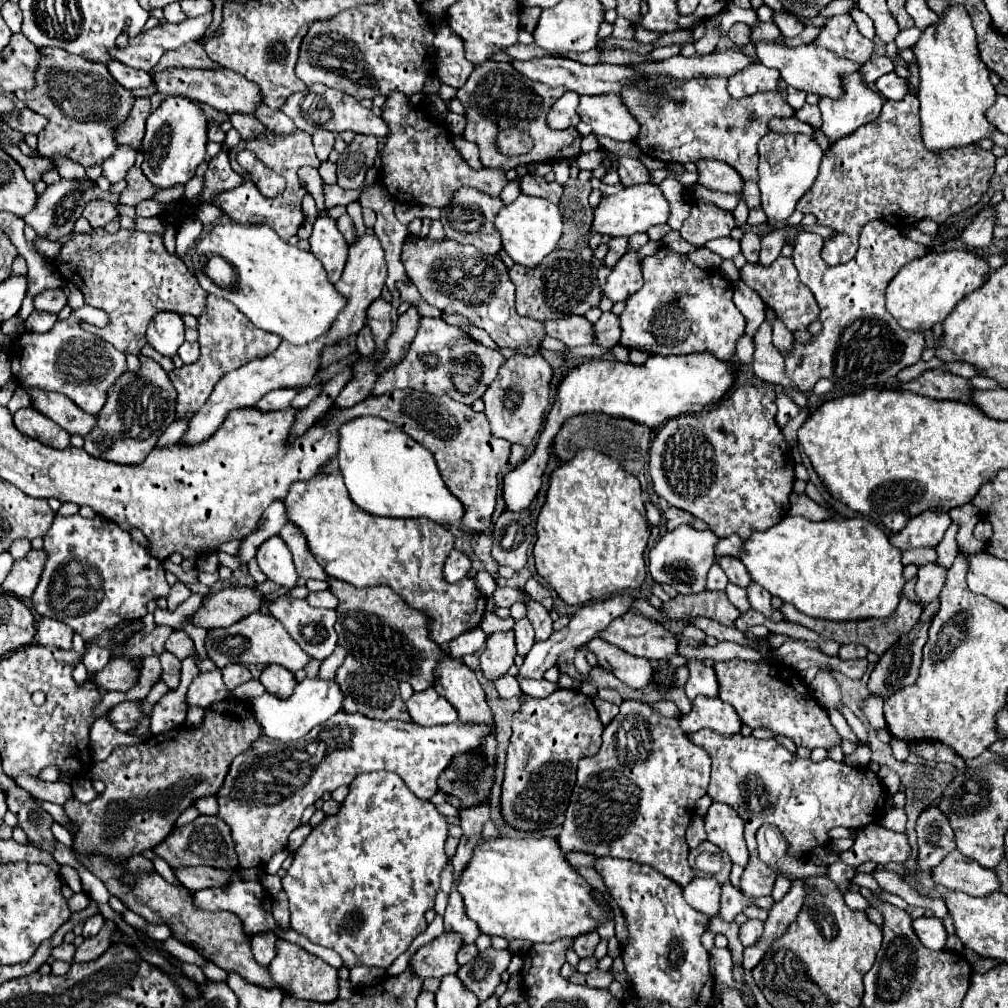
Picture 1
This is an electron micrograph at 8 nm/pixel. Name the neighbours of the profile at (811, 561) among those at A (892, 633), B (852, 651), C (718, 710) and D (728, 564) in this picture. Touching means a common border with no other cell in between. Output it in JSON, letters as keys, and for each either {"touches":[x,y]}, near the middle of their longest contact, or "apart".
{"A":{"touches":[842,620]},"B":"apart","C":"apart","D":{"touches":[745,567]}}

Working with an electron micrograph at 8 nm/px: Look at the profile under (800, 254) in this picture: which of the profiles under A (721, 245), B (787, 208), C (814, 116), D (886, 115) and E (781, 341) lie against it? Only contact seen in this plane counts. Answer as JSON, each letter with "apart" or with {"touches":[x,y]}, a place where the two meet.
{"A":"apart","B":"apart","C":"apart","D":{"touches":[857,242]},"E":{"touches":[789,348]}}

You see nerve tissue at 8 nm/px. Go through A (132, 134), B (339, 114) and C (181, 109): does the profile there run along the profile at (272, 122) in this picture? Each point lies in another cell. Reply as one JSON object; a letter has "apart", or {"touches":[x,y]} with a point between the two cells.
{"A":"apart","B":{"touches":[289,117]},"C":"apart"}

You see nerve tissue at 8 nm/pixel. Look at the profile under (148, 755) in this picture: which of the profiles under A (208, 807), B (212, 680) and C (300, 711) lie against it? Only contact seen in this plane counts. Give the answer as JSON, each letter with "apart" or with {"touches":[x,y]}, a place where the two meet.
{"A":{"touches":[202,797]},"B":{"touches":[215,701]},"C":{"touches":[256,718]}}

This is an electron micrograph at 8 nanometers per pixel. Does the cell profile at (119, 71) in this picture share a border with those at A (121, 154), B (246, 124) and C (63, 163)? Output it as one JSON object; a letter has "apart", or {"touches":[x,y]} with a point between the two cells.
{"A":"apart","B":"apart","C":"apart"}

